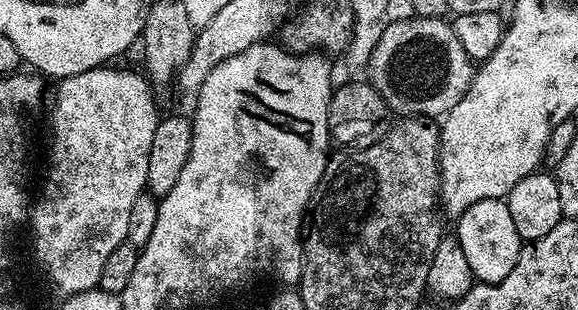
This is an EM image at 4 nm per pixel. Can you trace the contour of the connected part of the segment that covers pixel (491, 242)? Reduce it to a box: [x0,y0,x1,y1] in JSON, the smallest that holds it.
[456,198,523,282]

